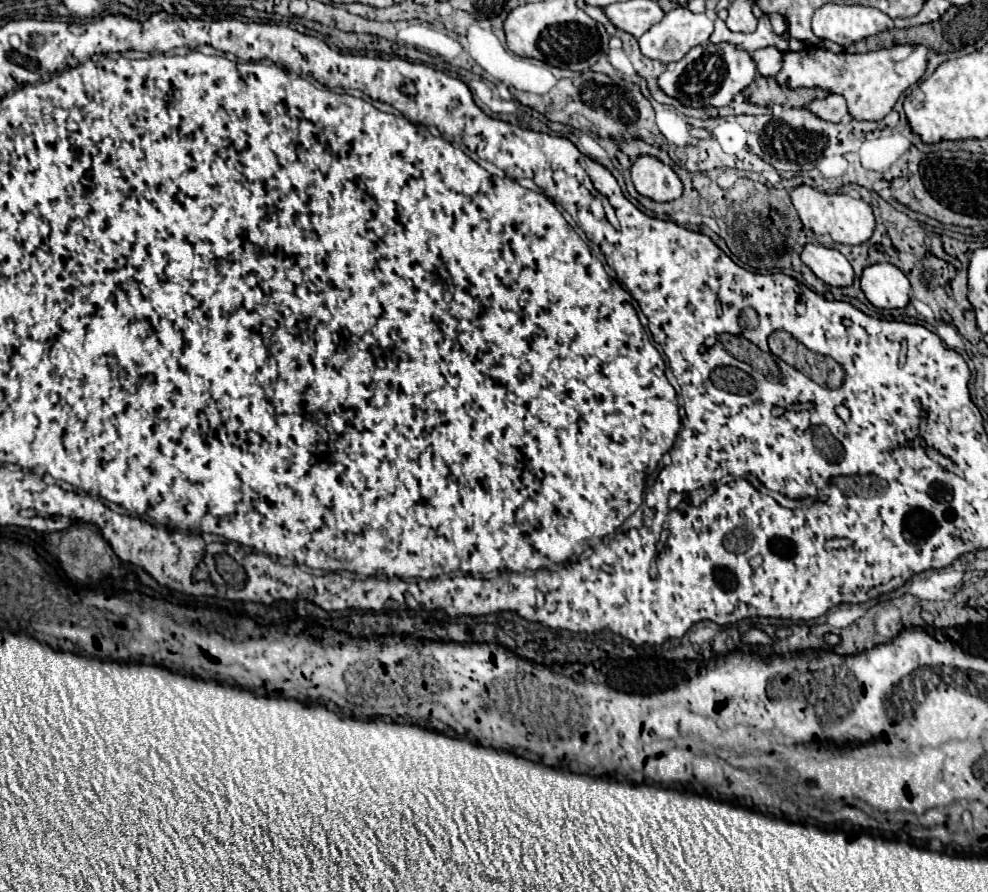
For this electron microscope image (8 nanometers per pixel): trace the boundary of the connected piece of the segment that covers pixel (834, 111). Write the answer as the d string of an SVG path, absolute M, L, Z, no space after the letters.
M830 94L828 98L824 100L812 100L808 104L808 108L820 116L822 120L828 120L828 122L840 122L848 116L848 108L846 108L846 100L838 94Z

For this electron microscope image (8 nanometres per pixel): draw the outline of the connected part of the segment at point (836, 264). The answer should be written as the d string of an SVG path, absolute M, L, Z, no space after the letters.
M806 244L800 258L820 280L830 286L848 286L854 280L854 270L850 262L834 248Z

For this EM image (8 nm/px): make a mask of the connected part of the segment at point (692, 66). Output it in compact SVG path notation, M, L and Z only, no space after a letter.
M730 42L700 44L692 48L682 60L668 64L666 72L660 74L658 84L668 94L678 98L686 106L726 106L736 94L752 84L756 76L756 64L748 50L740 50Z

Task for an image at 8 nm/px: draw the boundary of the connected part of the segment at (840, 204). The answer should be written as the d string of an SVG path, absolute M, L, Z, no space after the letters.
M800 184L790 190L790 200L806 228L810 228L814 234L830 234L830 238L838 244L862 244L872 236L876 226L872 208L864 200L854 200L844 194L826 194L808 184Z

